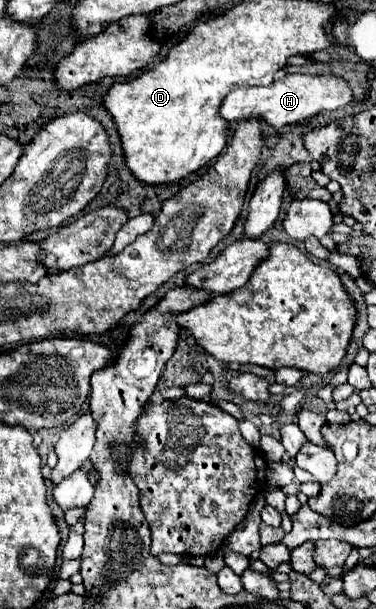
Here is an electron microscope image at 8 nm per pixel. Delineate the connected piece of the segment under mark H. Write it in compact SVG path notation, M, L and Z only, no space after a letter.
M287 74L283 80L275 80L269 86L253 86L239 88L225 96L221 102L221 118L227 122L233 120L265 120L273 128L281 128L287 124L303 122L315 116L321 110L337 110L353 100L353 92L345 80L339 76L305 76L305 74Z

